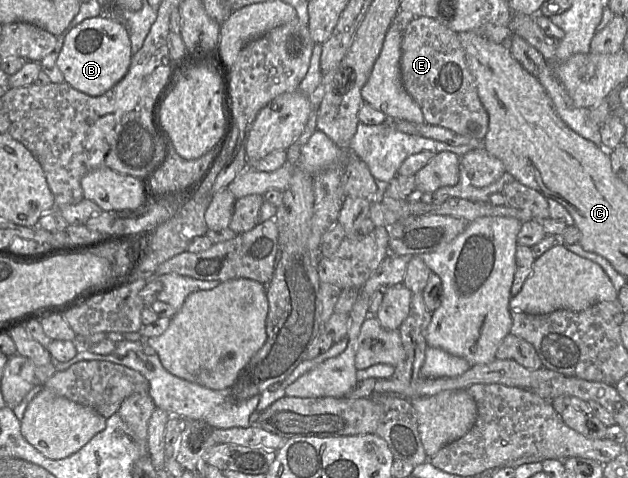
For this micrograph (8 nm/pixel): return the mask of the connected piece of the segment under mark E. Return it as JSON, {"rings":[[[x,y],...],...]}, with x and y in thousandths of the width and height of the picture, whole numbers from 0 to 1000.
{"rings":[[[658,38],[642,67],[637,140],[643,184],[669,222],[675,257],[715,270],[731,285],[771,291],[779,243],[763,207],[726,67],[696,40]]]}

